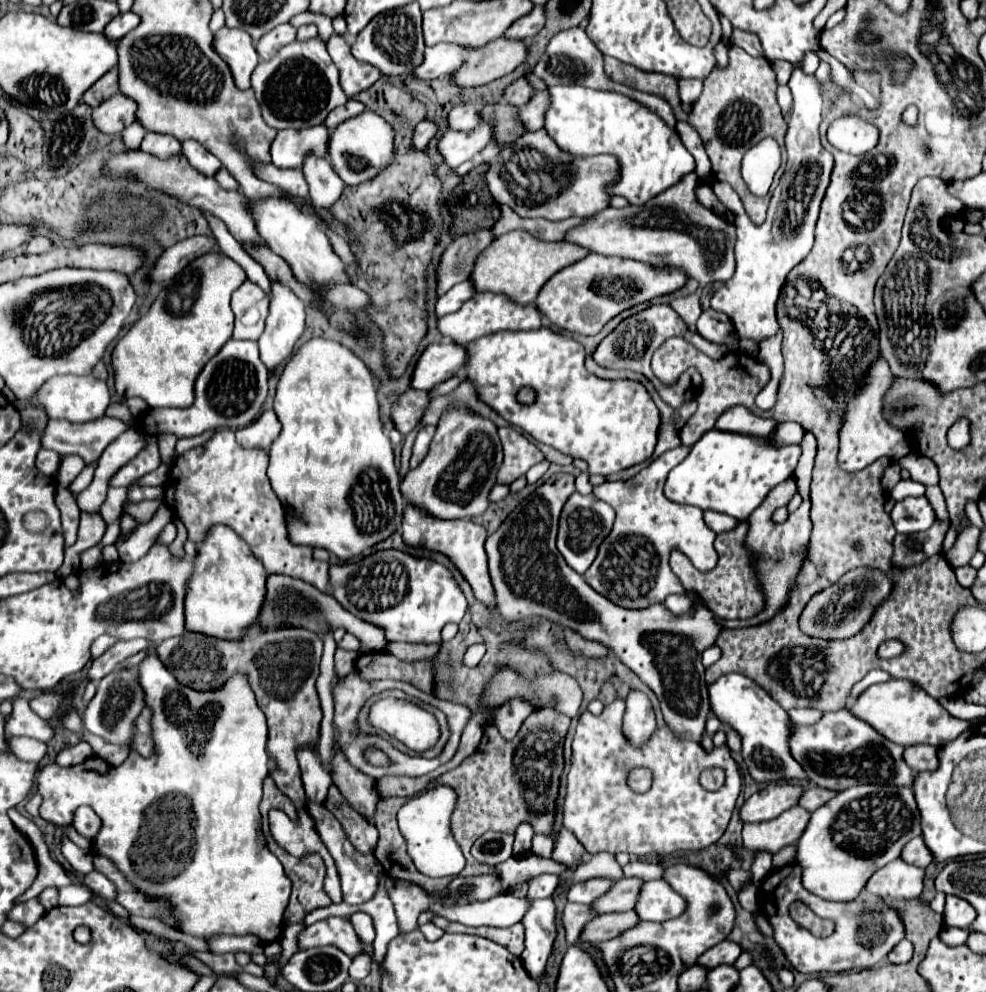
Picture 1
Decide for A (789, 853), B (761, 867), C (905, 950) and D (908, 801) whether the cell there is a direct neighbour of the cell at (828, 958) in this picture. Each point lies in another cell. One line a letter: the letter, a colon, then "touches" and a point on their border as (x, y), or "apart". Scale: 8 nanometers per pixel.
A: touches (783, 866)
B: touches (765, 878)
C: touches (893, 948)
D: touches (800, 876)

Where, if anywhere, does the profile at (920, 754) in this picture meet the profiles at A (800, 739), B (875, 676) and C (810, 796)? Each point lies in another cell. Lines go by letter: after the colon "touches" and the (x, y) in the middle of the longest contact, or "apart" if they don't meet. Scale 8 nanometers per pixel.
A: touches (907, 763)
B: apart
C: apart

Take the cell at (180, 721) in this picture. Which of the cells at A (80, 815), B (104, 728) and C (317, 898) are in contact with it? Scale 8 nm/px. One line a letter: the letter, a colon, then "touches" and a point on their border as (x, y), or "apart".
A: touches (89, 807)
B: touches (140, 686)
C: touches (285, 875)

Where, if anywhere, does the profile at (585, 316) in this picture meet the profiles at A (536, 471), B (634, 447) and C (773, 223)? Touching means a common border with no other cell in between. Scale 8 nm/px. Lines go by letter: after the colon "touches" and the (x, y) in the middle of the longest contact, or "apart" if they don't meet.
A: apart
B: touches (564, 332)
C: apart

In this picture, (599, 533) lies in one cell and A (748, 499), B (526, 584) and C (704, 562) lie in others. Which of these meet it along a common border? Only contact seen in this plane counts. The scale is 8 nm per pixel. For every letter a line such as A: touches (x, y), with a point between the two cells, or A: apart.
A: apart
B: touches (557, 540)
C: touches (609, 530)

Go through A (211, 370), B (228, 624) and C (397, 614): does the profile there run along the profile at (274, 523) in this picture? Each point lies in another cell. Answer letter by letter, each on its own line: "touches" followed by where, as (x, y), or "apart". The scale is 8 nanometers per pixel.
A: touches (224, 427)
B: touches (239, 537)
C: touches (328, 577)

